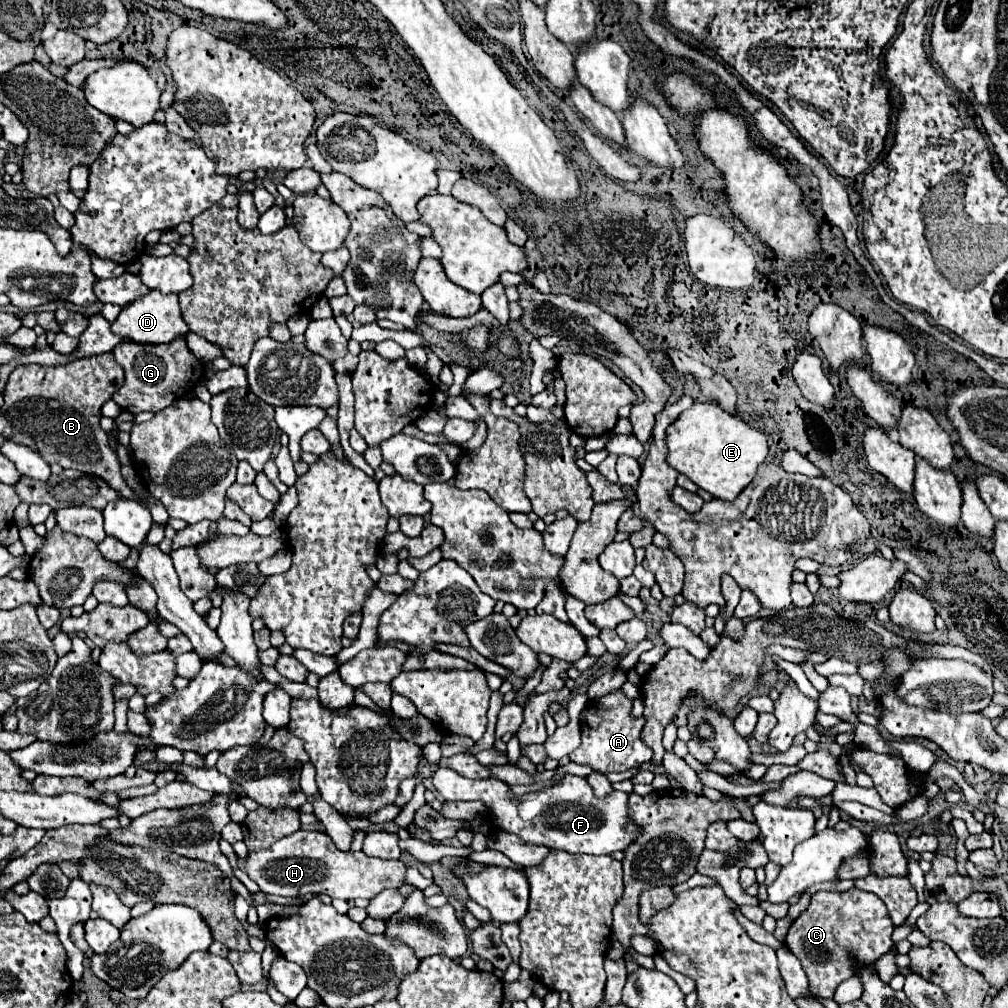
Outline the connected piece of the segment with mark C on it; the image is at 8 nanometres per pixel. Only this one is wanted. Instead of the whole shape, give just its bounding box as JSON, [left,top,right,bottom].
[786,887,894,997]

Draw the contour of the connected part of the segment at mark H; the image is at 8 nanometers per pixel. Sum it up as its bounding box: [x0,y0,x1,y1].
[238,829,406,901]

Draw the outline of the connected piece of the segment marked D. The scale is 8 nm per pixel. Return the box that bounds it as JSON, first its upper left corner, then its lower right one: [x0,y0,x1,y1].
[112,291,188,343]

